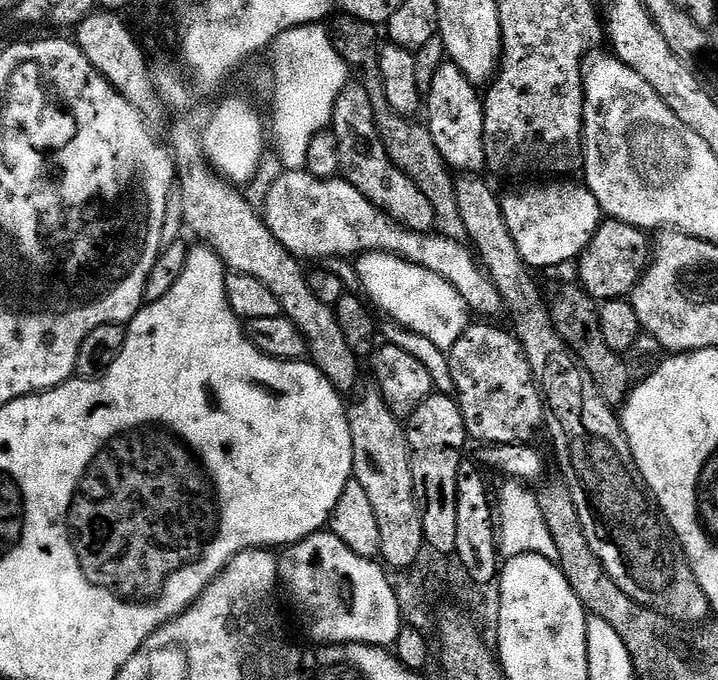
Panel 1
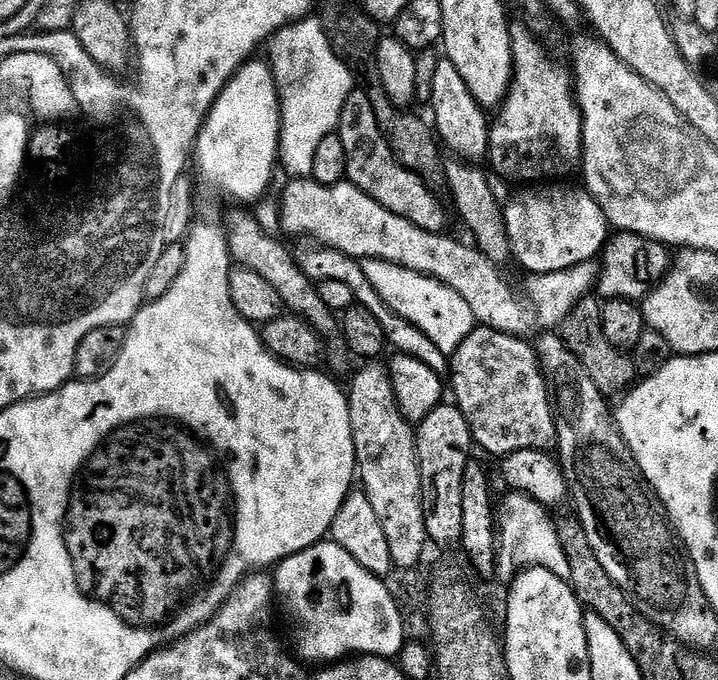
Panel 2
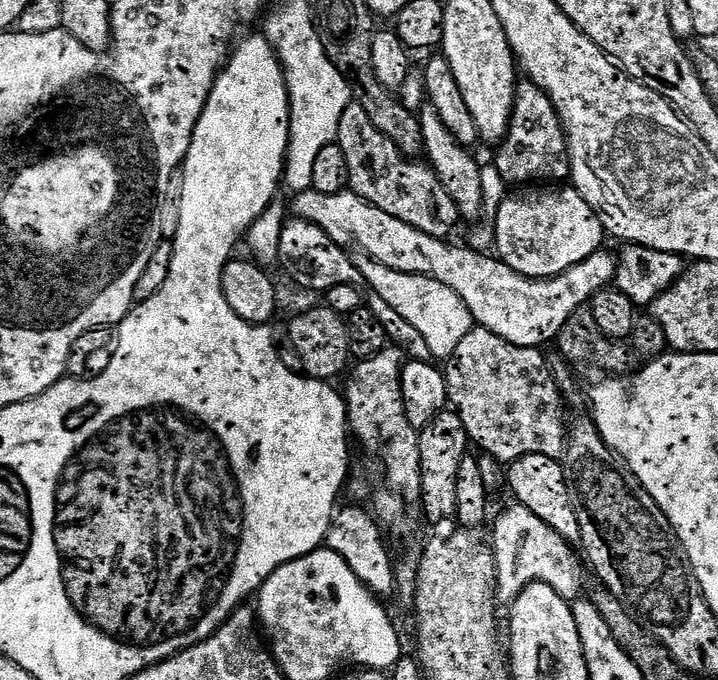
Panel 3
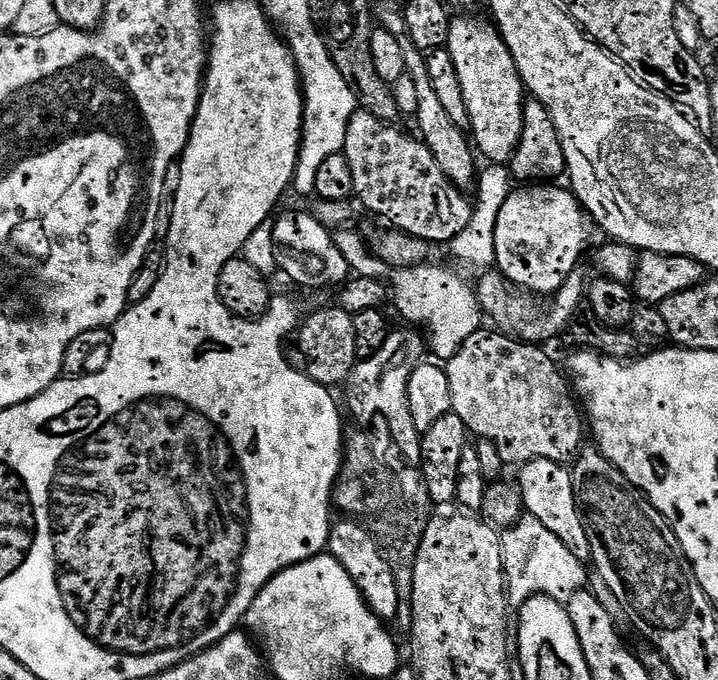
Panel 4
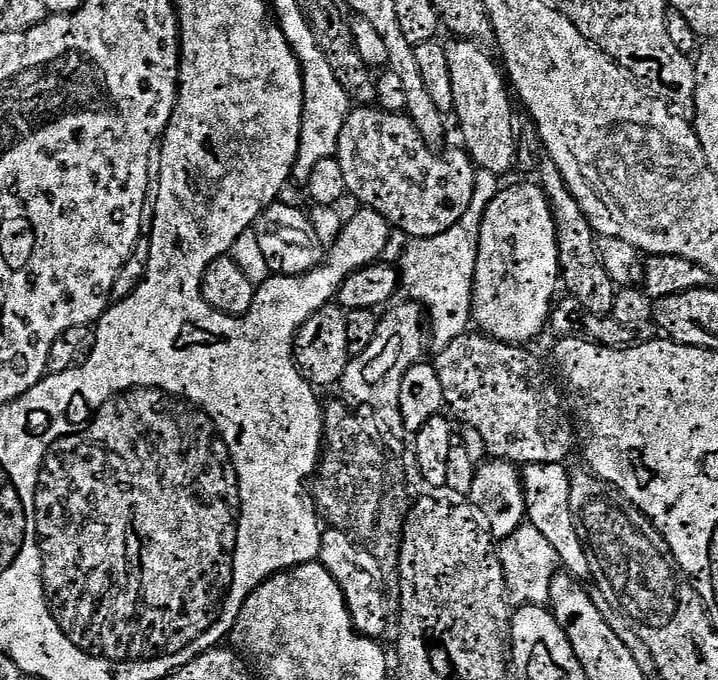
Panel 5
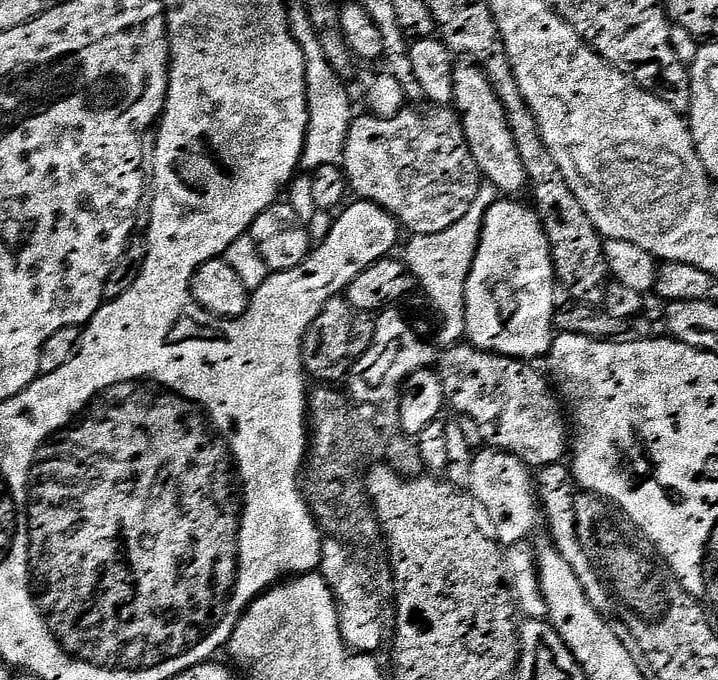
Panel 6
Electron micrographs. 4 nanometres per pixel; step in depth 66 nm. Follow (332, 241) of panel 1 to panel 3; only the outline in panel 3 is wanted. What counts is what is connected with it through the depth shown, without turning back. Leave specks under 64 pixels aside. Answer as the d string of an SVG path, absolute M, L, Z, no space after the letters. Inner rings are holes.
M351 190L338 194L298 192L290 208L297 217L320 227L347 250L352 248L351 244L357 244L355 247L359 251L382 262L382 266L390 266L390 270L429 276L450 286L471 310L473 321L479 327L523 348L551 345L562 326L566 326L566 318L570 318L574 310L585 307L596 292L609 287L616 279L617 253L601 250L562 274L546 280L531 280L506 266L506 262L495 255L479 256L472 248L459 248L456 244L448 244L452 242L447 239L422 234L422 230L414 230L414 226L402 222L402 218L378 210Z

